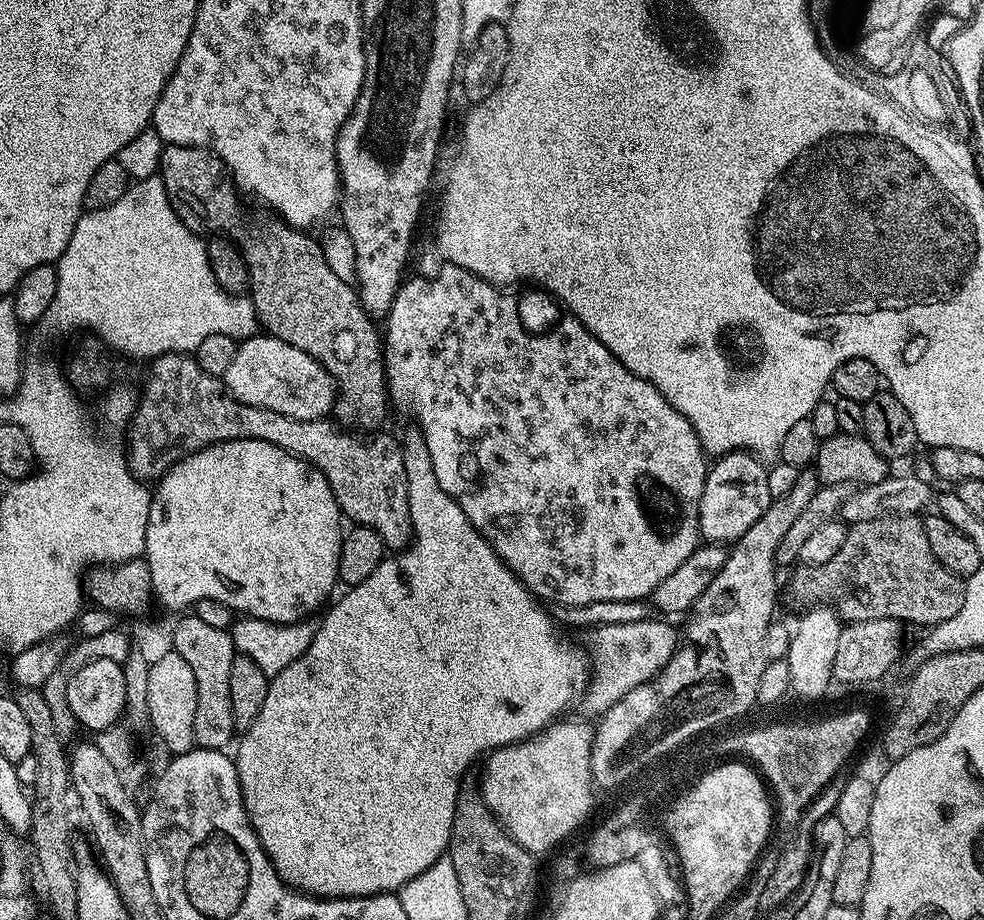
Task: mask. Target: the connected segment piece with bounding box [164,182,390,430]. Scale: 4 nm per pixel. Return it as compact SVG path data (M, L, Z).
M164 184L164 189L170 206L187 228L201 230L200 228L212 228L217 224L233 236L229 237L243 252L248 267L250 299L259 327L267 335L276 336L282 342L290 342L290 346L298 346L298 350L313 356L336 381L335 423L351 426L356 430L379 429L376 427L383 422L384 415L390 409L390 397L384 374L382 332L379 327L376 329L377 321L361 307L355 287L330 270L319 239L316 241L305 229L295 228L271 211L247 212L243 202L232 193L233 185L228 184Z

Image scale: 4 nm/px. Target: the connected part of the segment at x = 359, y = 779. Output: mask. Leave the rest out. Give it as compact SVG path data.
M409 423L409 432L413 434L408 438L401 435L399 442L401 447L406 448L402 454L402 466L406 466L406 498L410 502L410 518L412 519L412 542L407 548L397 551L395 554L385 555L381 564L376 567L374 574L370 574L370 578L365 578L362 582L351 585L347 589L348 592L328 613L324 616L324 621L319 621L314 638L310 642L310 646L306 650L306 654L302 654L302 658L298 658L294 662L290 662L290 666L286 666L286 670L279 672L277 676L271 677L268 681L268 689L266 690L266 702L262 702L262 710L258 710L258 718L254 718L254 722L249 728L243 732L239 737L238 743L235 745L234 759L236 762L236 769L238 770L238 782L242 790L242 802L246 814L250 818L250 822L254 826L256 836L260 840L260 844L264 848L265 854L270 858L270 862L274 866L274 870L291 888L298 892L306 892L309 896L318 896L321 898L335 898L338 896L376 896L379 892L386 892L389 894L395 893L406 882L410 882L414 878L418 878L418 874L422 874L426 870L430 870L430 866L434 866L434 862L438 862L448 851L448 843L450 842L450 834L452 833L452 823L454 822L454 810L456 809L456 798L462 791L462 784L459 784L456 779L475 762L479 761L481 757L490 752L495 752L498 748L505 748L507 744L516 744L519 740L526 740L529 736L534 736L538 732L543 732L549 724L553 723L557 718L563 717L568 707L572 703L579 701L583 697L584 690L588 686L590 679L590 660L586 655L585 649L580 648L572 640L567 640L563 636L561 625L557 624L553 613L548 612L543 603L537 597L533 596L532 592L524 585L506 567L505 564L498 558L498 554L490 546L490 542L486 542L486 538L482 538L482 534L478 534L478 530L470 522L470 518L466 518L466 514L462 510L462 506L458 506L458 502L454 502L454 498L450 498L450 494L446 494L446 490L442 490L442 486L438 486L438 474L434 474L434 462L430 462L430 454L424 450L424 437L419 424Z

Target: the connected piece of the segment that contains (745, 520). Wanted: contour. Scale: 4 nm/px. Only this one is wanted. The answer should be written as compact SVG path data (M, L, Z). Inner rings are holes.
M746 451L728 452L719 457L708 471L702 502L699 503L699 530L707 543L732 544L742 536L769 508L774 497L770 494L768 468L753 453Z

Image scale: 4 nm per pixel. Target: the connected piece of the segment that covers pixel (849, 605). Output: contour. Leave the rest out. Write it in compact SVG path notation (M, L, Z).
M919 515L883 516L853 524L846 542L842 542L842 550L830 562L796 570L792 576L793 594L808 606L827 602L844 622L898 620L905 625L941 624L958 614L964 597L964 580L934 558Z

